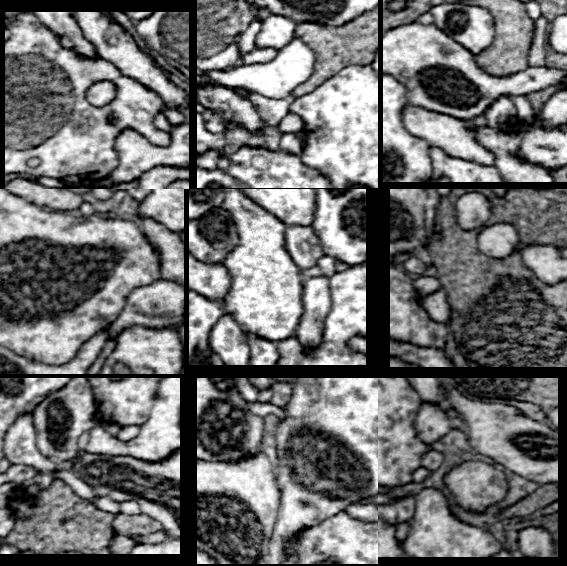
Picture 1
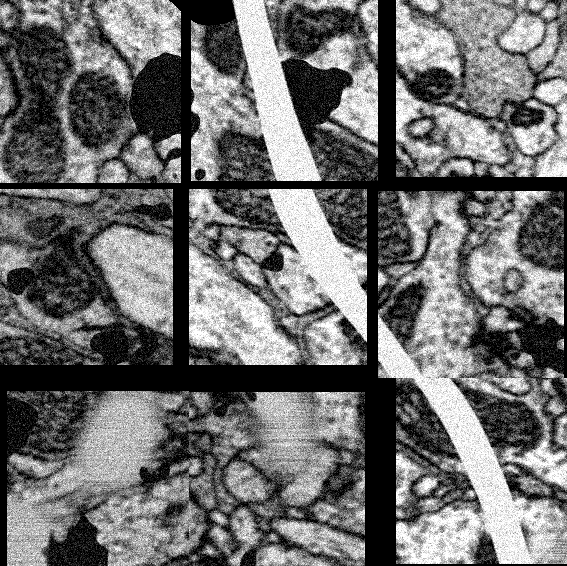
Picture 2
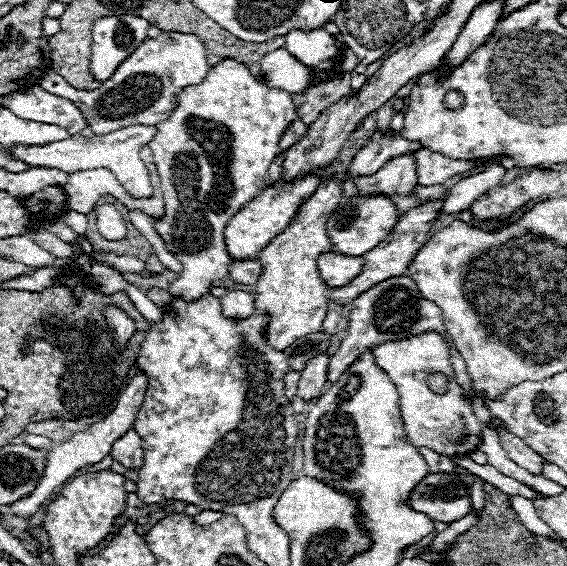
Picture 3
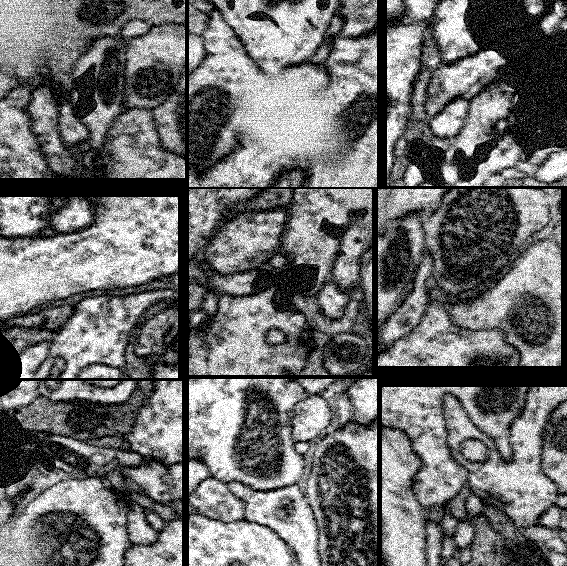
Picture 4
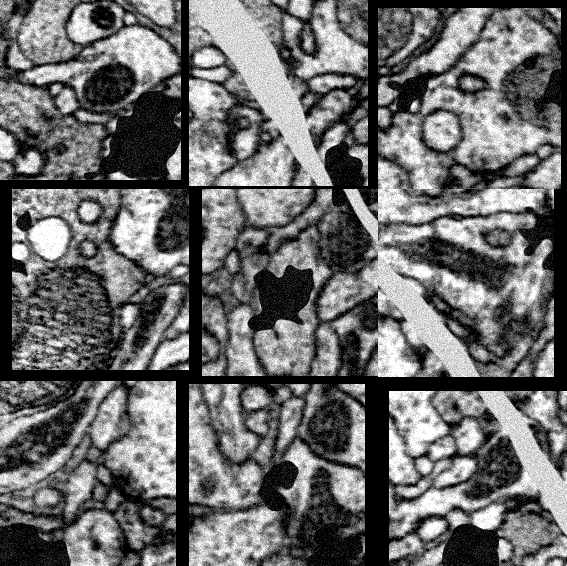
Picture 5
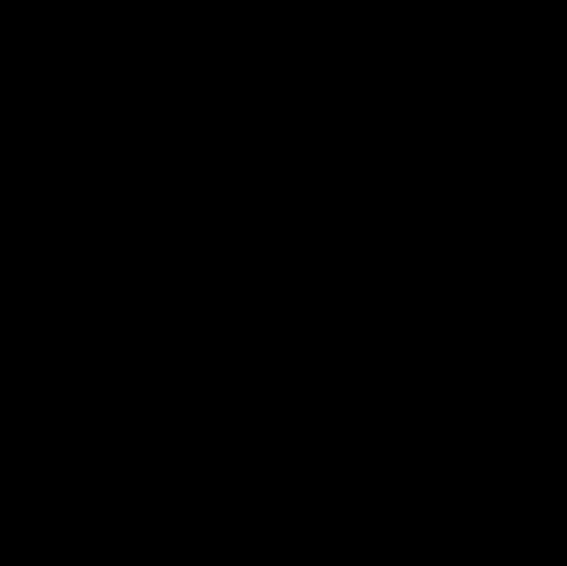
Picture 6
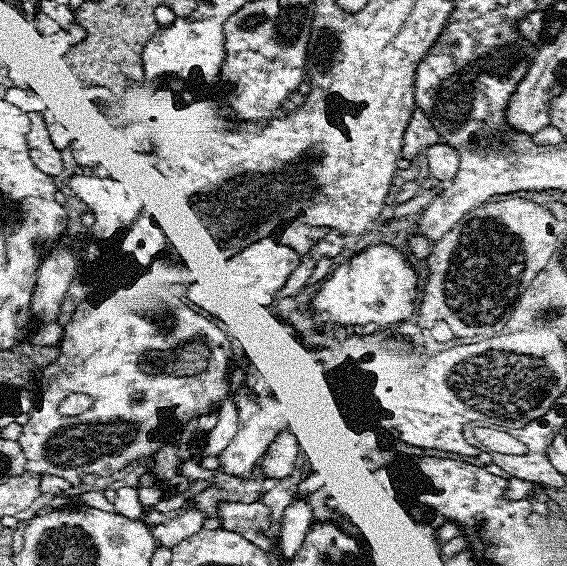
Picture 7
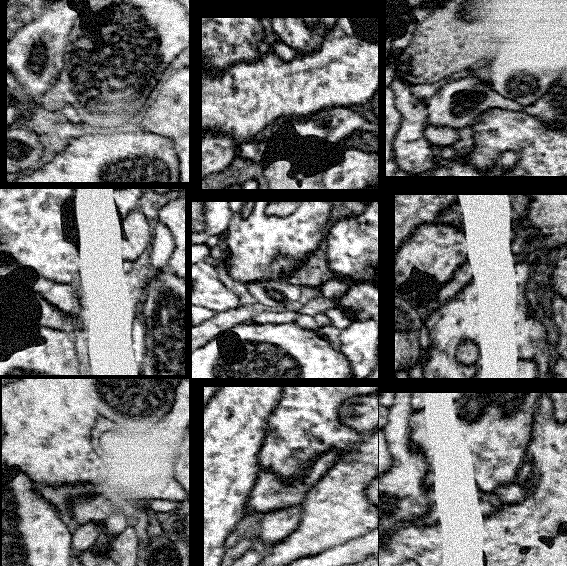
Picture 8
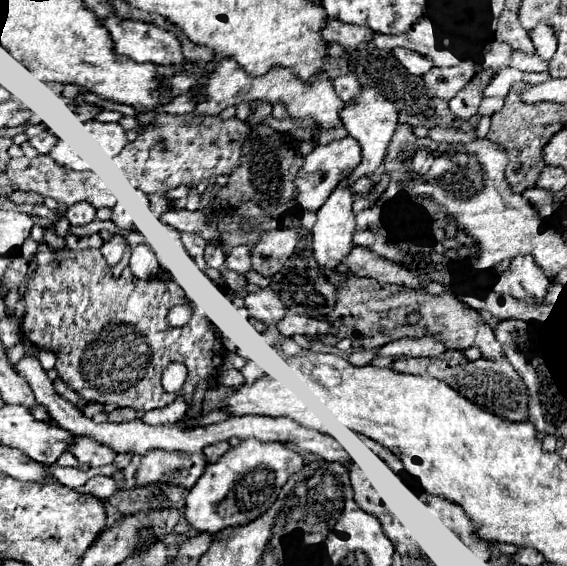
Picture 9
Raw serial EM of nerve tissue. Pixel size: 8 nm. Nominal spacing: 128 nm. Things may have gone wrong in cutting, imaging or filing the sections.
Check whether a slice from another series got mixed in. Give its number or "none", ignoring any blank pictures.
9

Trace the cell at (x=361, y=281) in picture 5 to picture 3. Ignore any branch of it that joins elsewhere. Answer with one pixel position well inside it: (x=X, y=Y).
(x=389, y=259)

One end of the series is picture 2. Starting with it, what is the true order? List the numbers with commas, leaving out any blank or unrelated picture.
2, 7, 8, 4, 3, 1, 5

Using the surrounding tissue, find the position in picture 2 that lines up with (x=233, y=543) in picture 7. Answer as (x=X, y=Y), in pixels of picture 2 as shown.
(x=274, y=553)

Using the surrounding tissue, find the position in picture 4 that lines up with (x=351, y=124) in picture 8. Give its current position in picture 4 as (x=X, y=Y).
(x=167, y=297)

